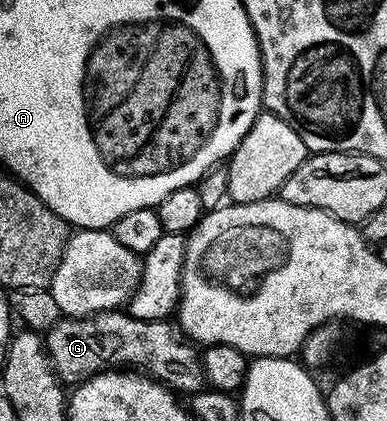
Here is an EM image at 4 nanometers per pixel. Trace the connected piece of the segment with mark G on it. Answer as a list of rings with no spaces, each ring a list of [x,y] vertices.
[[[122,309],[106,310],[103,314],[92,314],[90,318],[63,316],[53,329],[46,331],[45,341],[55,375],[64,384],[78,384],[103,370],[130,368],[183,396],[197,394],[201,389],[200,351],[171,320],[137,320]]]

